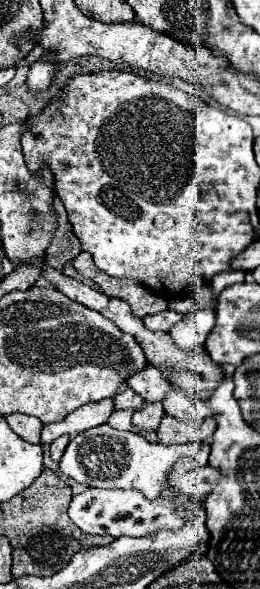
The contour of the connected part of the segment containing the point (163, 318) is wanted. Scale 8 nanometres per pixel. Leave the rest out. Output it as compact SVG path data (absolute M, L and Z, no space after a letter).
M163 310L163 312L157 312L157 314L151 314L151 316L145 316L145 326L149 330L161 330L161 332L169 332L179 320L183 318L183 314L175 312L175 310Z

